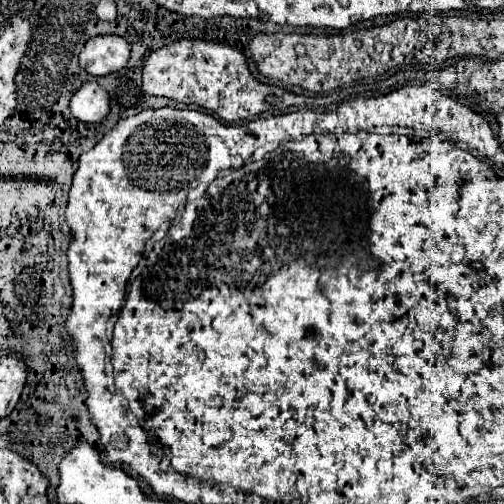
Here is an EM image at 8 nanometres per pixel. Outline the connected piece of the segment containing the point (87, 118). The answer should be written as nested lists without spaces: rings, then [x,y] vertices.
[[[89,81],[71,97],[69,107],[71,115],[83,123],[103,123],[109,115],[111,101],[101,85]]]

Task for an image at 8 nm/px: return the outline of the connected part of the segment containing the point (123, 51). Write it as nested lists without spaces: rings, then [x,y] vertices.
[[[97,35],[79,55],[81,67],[93,77],[105,77],[121,71],[131,57],[131,45],[117,35]]]

